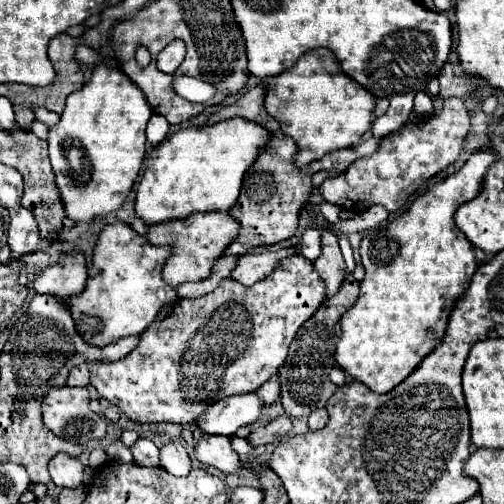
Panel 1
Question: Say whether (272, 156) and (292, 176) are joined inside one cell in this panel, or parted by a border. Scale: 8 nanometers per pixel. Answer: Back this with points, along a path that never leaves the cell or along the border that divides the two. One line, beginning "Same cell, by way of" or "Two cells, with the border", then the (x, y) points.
Same cell, by way of (277, 172)

